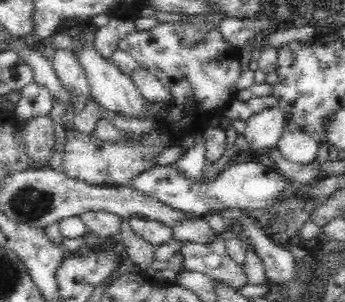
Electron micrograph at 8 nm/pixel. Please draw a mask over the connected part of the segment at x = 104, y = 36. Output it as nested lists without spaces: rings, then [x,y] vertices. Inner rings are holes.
[[[109,17],[108,24],[95,32],[95,39],[92,42],[94,49],[102,58],[110,61],[112,53],[118,49],[119,40],[134,30],[134,19]]]

